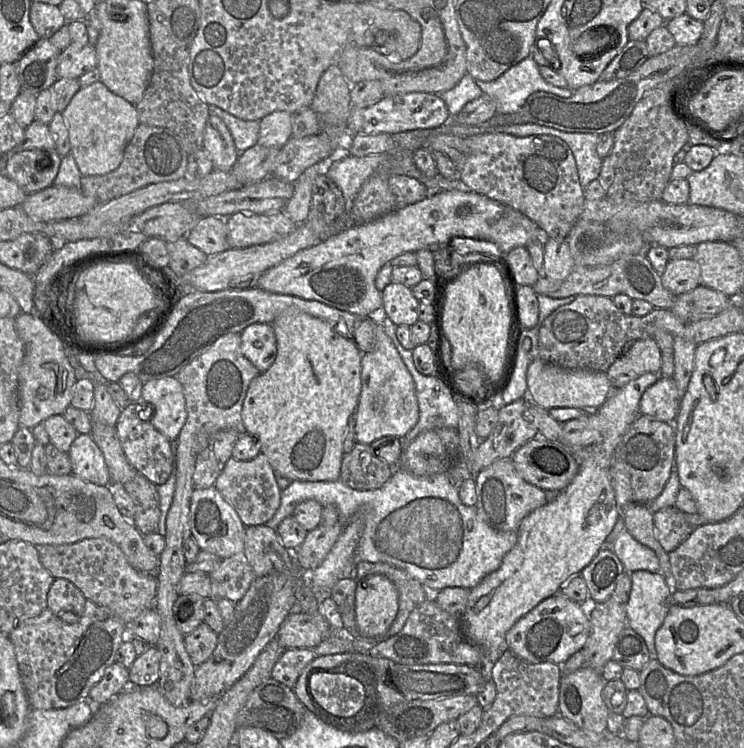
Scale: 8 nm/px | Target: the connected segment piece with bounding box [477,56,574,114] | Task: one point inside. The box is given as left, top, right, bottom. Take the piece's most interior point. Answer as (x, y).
(510, 91)

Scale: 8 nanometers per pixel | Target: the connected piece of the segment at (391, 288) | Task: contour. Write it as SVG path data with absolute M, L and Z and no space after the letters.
M396 282L389 283L381 292L382 312L395 325L414 325L419 318L419 301L412 289Z

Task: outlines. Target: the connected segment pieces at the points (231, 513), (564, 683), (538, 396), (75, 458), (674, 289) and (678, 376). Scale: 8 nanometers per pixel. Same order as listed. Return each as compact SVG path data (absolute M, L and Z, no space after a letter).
M215 486L195 489L190 506L191 537L200 550L217 555L221 559L242 555L244 552L245 525L235 509L223 498Z
M589 667L562 675L559 684L558 713L585 732L607 730L609 711L602 691L606 681Z
M536 358L527 370L527 395L546 410L552 408L580 408L584 410L597 410L609 398L613 387L605 372L566 369L541 358Z
M78 434L67 454L73 475L98 486L109 486L111 480L104 456L90 434Z
M694 259L669 260L661 281L675 296L690 292L701 285L699 264Z
M674 337L673 340L674 373L672 378L680 393L680 400L687 390L693 372L697 345L682 337Z

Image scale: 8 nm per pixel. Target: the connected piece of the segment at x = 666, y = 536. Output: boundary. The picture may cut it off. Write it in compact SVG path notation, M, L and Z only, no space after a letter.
M676 506L653 513L653 524L655 537L667 553L675 550L694 531Z

